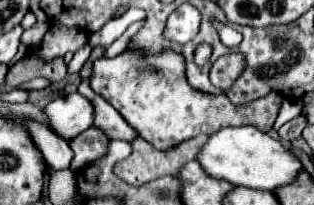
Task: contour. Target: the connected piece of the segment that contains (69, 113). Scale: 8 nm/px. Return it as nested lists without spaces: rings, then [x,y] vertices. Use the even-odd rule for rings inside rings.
[[[72,93],[50,101],[44,107],[50,129],[62,139],[74,139],[92,127],[92,105],[80,93]]]

